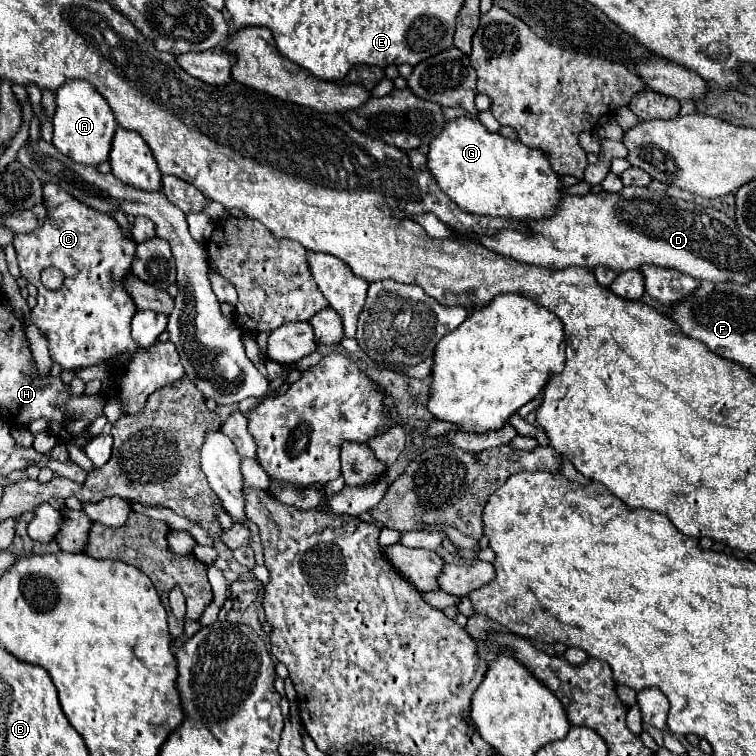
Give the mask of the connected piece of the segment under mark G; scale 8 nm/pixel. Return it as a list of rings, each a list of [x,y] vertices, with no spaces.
[[[455,118],[449,120],[443,130],[431,140],[427,152],[427,172],[435,178],[437,186],[461,208],[479,216],[499,216],[511,220],[527,220],[551,216],[553,208],[561,198],[561,182],[559,176],[551,170],[545,154],[541,150],[523,146],[519,140],[509,140],[501,134],[491,134],[479,120],[475,118]]]

